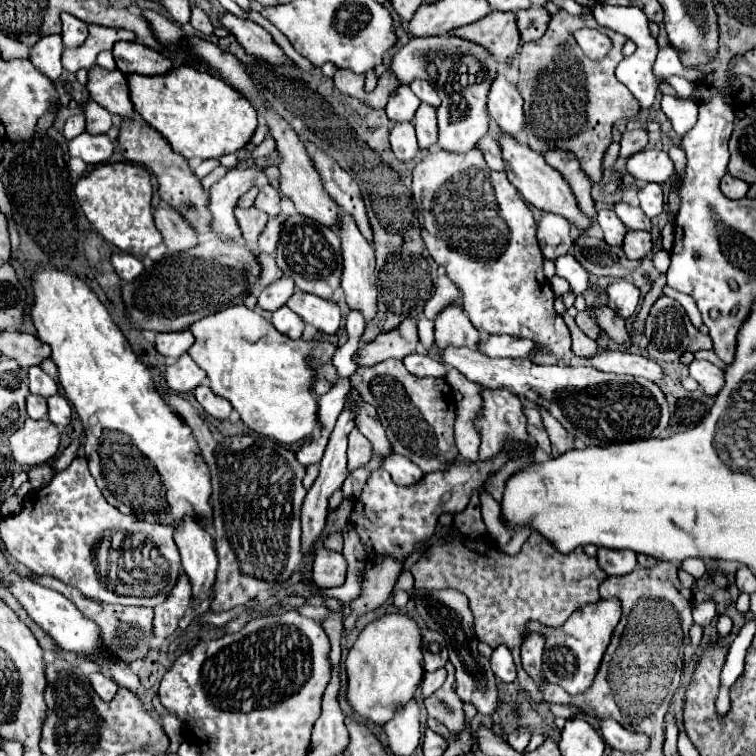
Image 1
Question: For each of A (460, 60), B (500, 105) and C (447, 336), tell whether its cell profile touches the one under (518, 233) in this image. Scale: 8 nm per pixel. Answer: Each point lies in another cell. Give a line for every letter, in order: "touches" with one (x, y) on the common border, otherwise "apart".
A: touches (455, 151)
B: apart
C: touches (471, 322)

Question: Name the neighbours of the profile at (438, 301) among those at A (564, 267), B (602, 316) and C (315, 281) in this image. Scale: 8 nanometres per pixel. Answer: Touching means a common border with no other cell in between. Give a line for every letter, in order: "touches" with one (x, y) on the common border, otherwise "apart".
A: apart
B: apart
C: apart

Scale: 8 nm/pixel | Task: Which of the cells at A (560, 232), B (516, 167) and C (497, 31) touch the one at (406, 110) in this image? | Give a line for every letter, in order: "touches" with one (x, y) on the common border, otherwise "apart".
A: apart
B: apart
C: apart

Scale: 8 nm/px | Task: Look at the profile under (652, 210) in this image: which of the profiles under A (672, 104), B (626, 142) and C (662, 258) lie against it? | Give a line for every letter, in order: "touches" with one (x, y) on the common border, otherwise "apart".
A: apart
B: apart
C: apart

